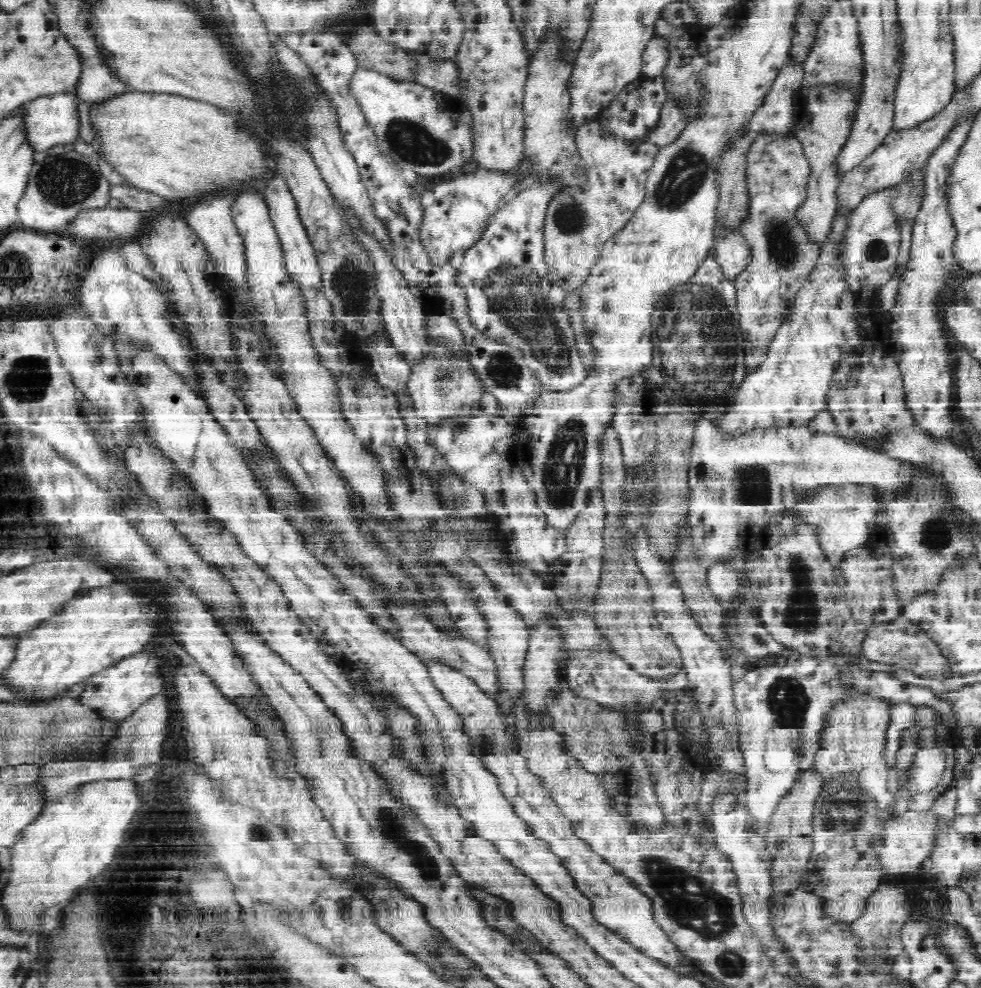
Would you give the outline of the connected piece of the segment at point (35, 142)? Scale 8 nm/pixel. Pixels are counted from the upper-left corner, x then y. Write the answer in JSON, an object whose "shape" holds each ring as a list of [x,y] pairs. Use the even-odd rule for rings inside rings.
{"shape":[[[56,94],[40,96],[27,101],[18,108],[17,122],[22,127],[22,135],[32,151],[44,152],[57,145],[73,144],[77,137],[79,116],[77,115],[76,94]]]}

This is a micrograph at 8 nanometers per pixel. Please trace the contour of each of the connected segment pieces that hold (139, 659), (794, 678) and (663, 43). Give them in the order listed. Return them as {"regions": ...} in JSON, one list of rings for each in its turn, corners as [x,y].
{"regions":[[[[136,653],[123,658],[120,662],[89,676],[81,684],[76,699],[79,704],[94,711],[101,722],[108,721],[111,730],[116,732],[119,722],[127,719],[150,698],[163,693],[164,679],[160,677],[160,664],[162,659],[154,653]]],[[[786,647],[782,653],[768,654],[758,658],[740,676],[735,679],[736,709],[739,721],[739,747],[745,758],[746,787],[740,802],[746,807],[752,819],[752,831],[764,834],[768,830],[771,816],[776,812],[778,803],[794,786],[802,771],[812,770],[816,753],[823,740],[822,732],[828,728],[830,713],[837,706],[848,704],[852,698],[868,696],[894,703],[909,703],[914,707],[928,707],[939,712],[940,721],[949,728],[952,724],[952,710],[936,698],[933,690],[915,687],[905,683],[888,672],[870,671],[862,668],[859,657],[852,652],[836,652],[830,656],[804,656],[798,650]]],[[[654,32],[641,56],[643,77],[663,77],[671,57],[669,36]]]]}

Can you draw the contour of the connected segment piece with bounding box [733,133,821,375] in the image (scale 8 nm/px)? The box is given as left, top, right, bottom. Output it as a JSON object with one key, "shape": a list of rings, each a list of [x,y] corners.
{"shape":[[[758,134],[750,146],[745,173],[752,214],[748,224],[741,227],[741,233],[751,244],[753,257],[733,281],[737,288],[738,321],[744,339],[742,364],[747,375],[765,362],[774,335],[793,309],[797,292],[819,262],[821,249],[812,245],[795,218],[798,206],[807,194],[811,175],[811,164],[802,142],[788,134]]]}

